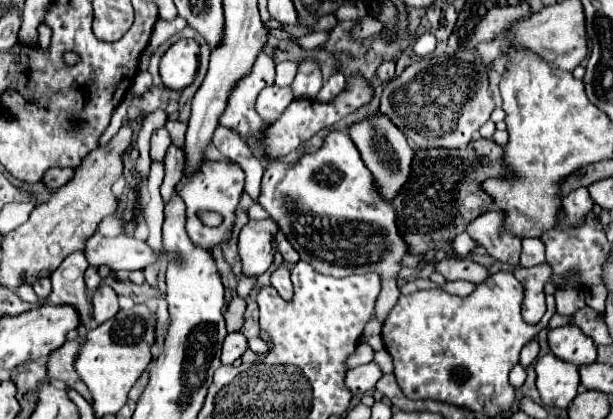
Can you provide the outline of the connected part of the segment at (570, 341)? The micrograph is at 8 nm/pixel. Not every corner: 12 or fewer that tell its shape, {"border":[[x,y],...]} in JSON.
{"border":[[577,325],[551,329],[555,357],[573,365],[597,359],[593,339]]}

